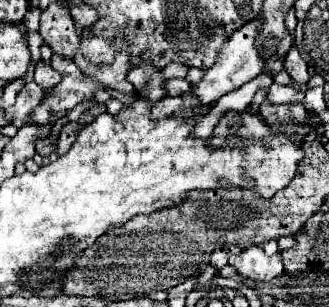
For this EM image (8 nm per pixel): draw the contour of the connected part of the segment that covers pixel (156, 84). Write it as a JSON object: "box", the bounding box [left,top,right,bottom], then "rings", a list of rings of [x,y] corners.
{"box":[127,61,165,103],"rings":[[[145,61],[141,67],[133,67],[127,73],[127,79],[129,79],[129,83],[133,83],[137,95],[145,97],[151,103],[159,101],[165,95],[165,89],[163,89],[165,79],[149,61]]]}

